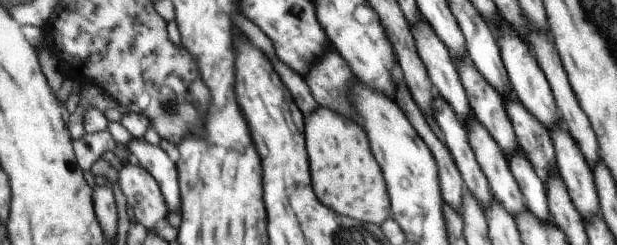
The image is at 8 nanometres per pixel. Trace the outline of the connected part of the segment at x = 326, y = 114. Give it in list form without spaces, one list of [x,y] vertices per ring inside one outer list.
[[[317,106],[304,118],[306,154],[316,198],[336,214],[380,226],[391,216],[390,205],[380,167],[368,148],[364,131],[352,118],[328,107]]]

